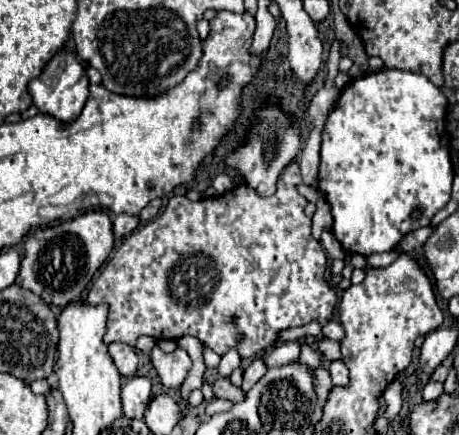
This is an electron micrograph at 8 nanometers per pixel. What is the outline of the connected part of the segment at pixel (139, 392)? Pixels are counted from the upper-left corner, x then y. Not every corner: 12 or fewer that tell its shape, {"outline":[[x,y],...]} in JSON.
{"outline":[[133,377],[123,385],[123,413],[143,419],[151,381]]}

